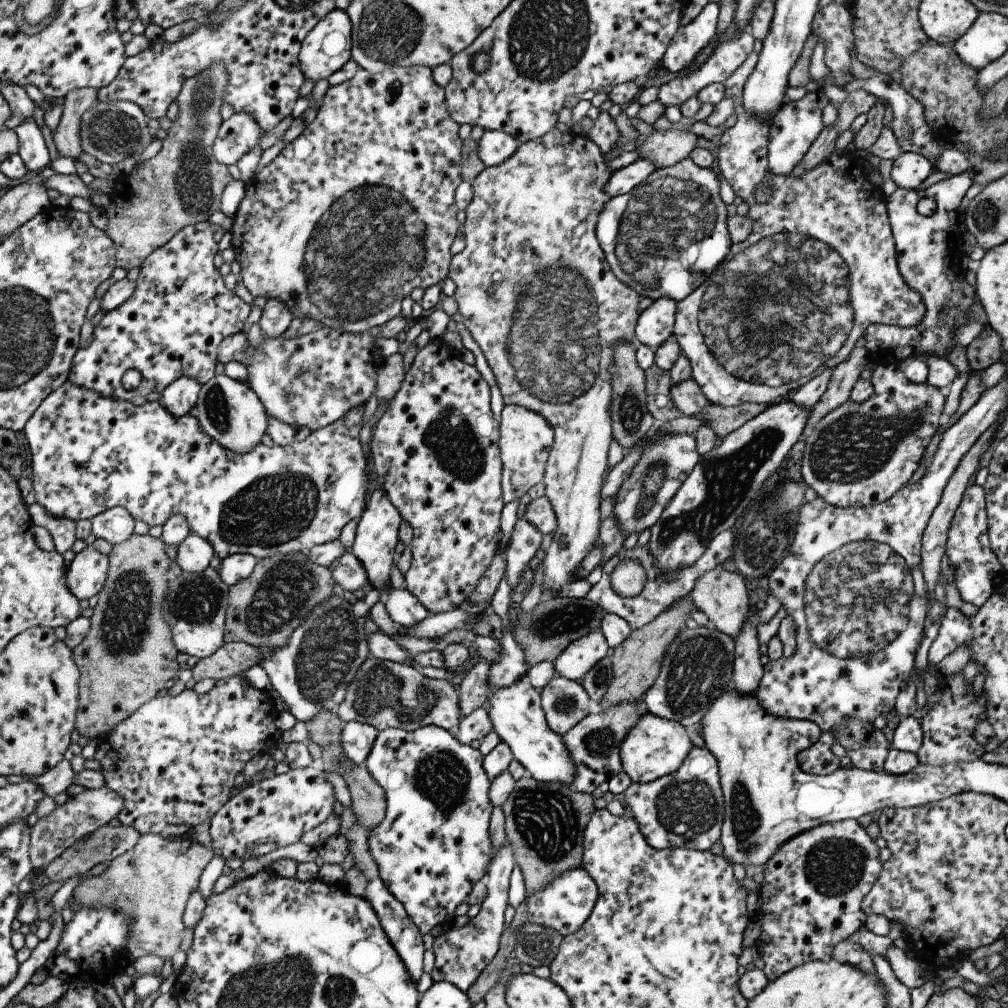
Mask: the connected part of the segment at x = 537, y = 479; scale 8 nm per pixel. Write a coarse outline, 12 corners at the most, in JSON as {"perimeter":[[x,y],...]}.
{"perimeter":[[523,406],[499,421],[503,501],[542,482],[551,425]]}

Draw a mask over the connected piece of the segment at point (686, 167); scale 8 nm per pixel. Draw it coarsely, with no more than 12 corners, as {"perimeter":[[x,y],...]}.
{"perimeter":[[688,157],[608,199],[614,276],[676,302],[733,242],[720,181]]}

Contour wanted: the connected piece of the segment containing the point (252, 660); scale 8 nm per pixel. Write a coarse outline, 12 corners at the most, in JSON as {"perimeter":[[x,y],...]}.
{"perimeter":[[224,643],[192,668],[204,678],[242,675],[261,664],[257,647]]}

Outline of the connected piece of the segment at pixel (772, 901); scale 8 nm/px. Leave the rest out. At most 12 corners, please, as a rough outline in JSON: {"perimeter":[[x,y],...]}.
{"perimeter":[[856,820],[784,841],[761,870],[769,982],[864,926],[883,864]]}

